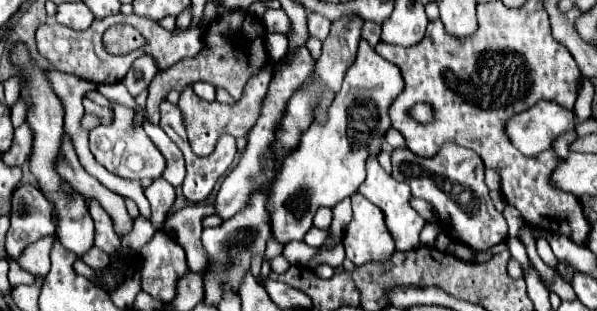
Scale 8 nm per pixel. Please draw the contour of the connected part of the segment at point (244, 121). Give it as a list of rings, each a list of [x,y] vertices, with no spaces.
[[[265,66],[263,72],[255,74],[255,78],[249,78],[245,88],[243,90],[242,97],[239,100],[239,104],[233,104],[233,106],[225,106],[225,104],[217,104],[217,102],[207,102],[207,100],[201,100],[191,86],[187,86],[183,92],[181,92],[181,98],[179,98],[179,108],[183,110],[183,118],[185,118],[185,126],[187,126],[187,136],[189,136],[189,142],[191,142],[191,148],[197,156],[207,156],[211,154],[211,150],[215,148],[215,142],[219,138],[221,132],[229,132],[233,134],[235,138],[239,136],[247,136],[249,130],[255,126],[257,118],[259,118],[259,110],[261,110],[261,102],[265,98],[269,88],[269,82],[271,82],[271,68]]]

